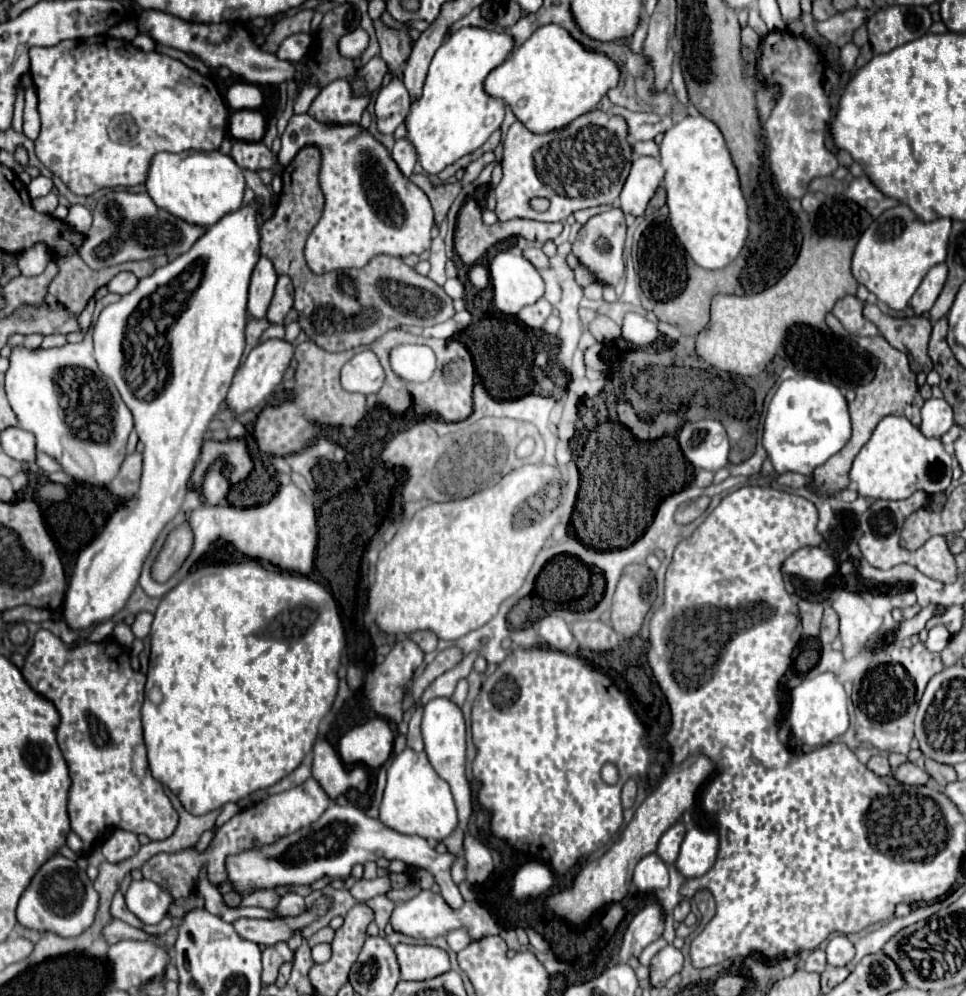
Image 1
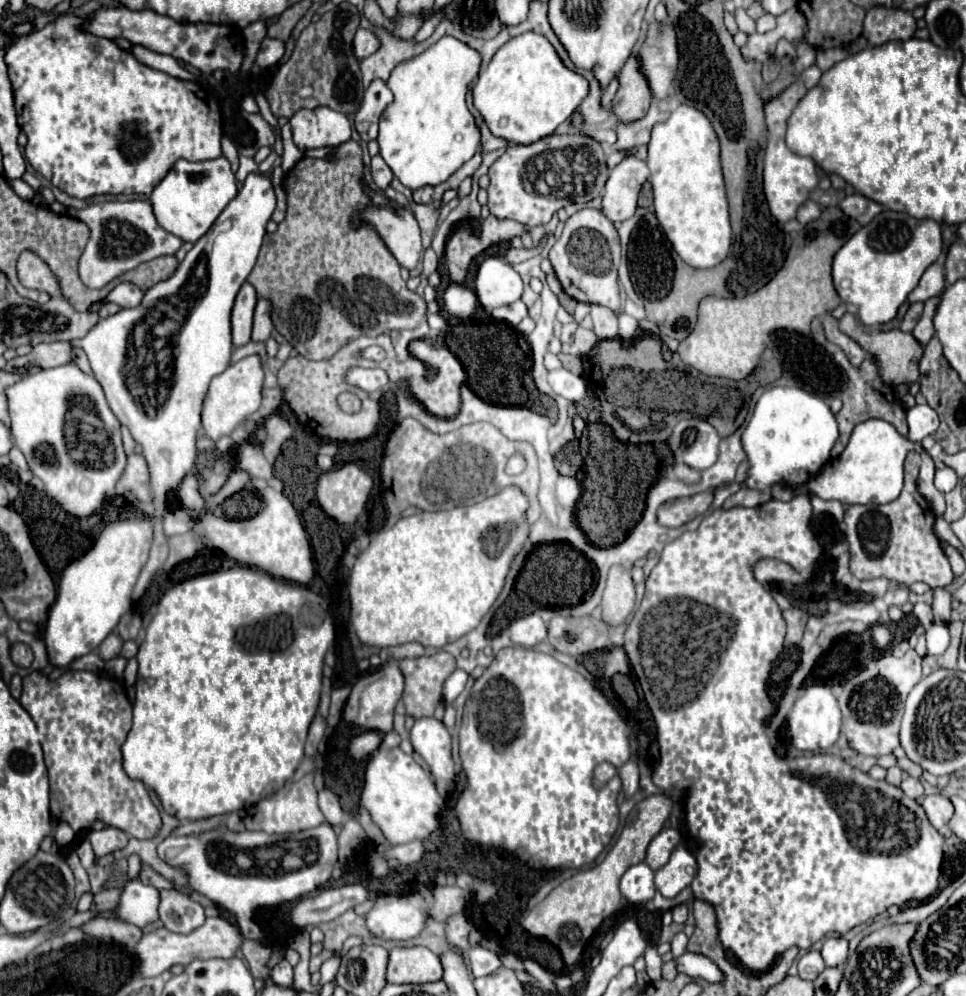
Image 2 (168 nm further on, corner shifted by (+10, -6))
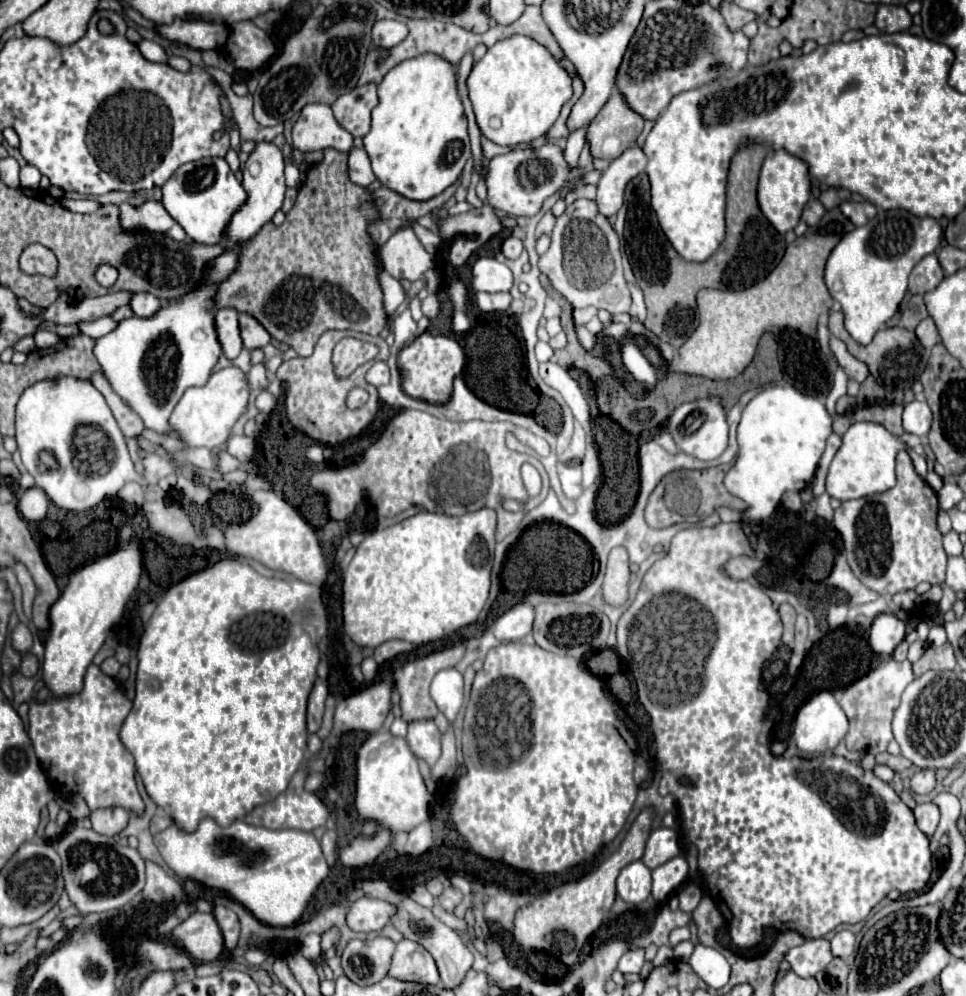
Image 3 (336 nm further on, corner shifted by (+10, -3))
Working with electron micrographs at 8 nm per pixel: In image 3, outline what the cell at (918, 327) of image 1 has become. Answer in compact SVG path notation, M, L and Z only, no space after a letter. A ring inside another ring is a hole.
M842 312L830 314L830 318L828 318L828 328L830 328L830 332L832 332L836 338L840 338L842 342L846 342L848 350L850 350L856 358L860 358L862 362L868 364L870 374L874 376L874 380L876 380L878 384L882 384L884 388L888 388L888 390L894 390L894 388L908 390L908 388L912 388L912 384L920 378L920 374L922 374L924 366L926 366L926 364L924 364L924 348L920 346L916 334L910 332L910 330L906 330L906 328L896 326L896 328L878 330L876 336L874 336L874 340L872 340L870 344L866 344L866 346L862 346L862 344L858 344L856 340L852 340L852 336L846 332L846 328L844 328L844 314L842 314Z

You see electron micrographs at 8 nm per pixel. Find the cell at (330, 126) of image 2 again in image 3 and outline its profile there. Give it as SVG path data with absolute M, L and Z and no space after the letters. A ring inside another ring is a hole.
M308 104L300 112L292 128L292 144L300 152L336 148L348 152L354 144L354 136L338 124L330 106Z

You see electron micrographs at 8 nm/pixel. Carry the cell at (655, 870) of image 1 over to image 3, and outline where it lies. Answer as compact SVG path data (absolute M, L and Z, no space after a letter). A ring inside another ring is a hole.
M642 860L630 862L616 880L616 892L624 902L630 904L644 902L652 892L650 868Z

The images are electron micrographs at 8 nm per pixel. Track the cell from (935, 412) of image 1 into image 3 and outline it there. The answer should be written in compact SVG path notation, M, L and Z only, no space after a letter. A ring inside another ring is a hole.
M912 400L904 406L904 430L916 436L926 436L932 424L932 412L926 402Z

